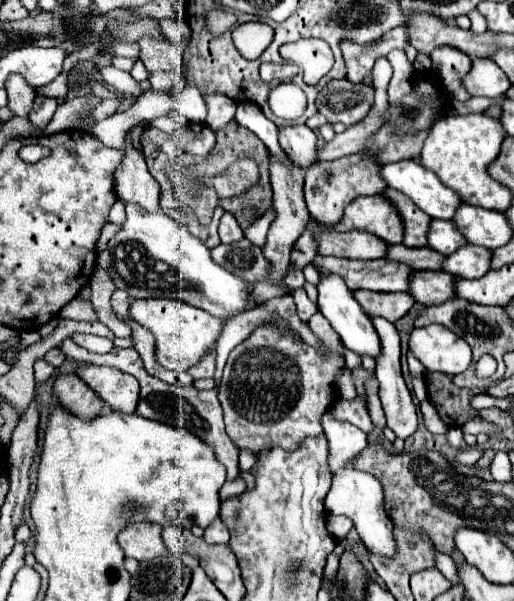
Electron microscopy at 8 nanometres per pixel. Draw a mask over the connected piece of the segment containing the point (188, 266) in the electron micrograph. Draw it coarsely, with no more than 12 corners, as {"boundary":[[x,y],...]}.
{"boundary":[[125,204],[96,255],[132,299],[170,297],[218,319],[250,285],[164,213]]}

